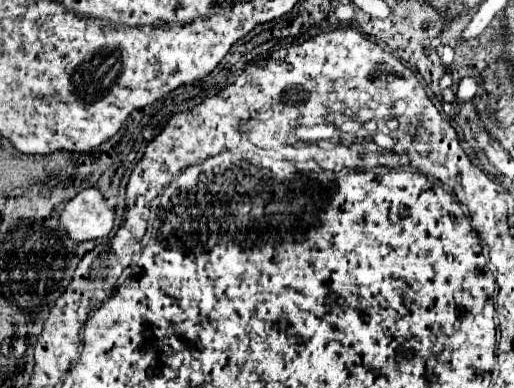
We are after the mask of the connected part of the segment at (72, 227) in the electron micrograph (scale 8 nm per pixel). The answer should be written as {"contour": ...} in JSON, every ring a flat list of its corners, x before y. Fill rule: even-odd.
{"contour":[[98,186,74,196,60,214,60,226,76,244,106,238,114,226,114,210,106,208,106,200]]}

